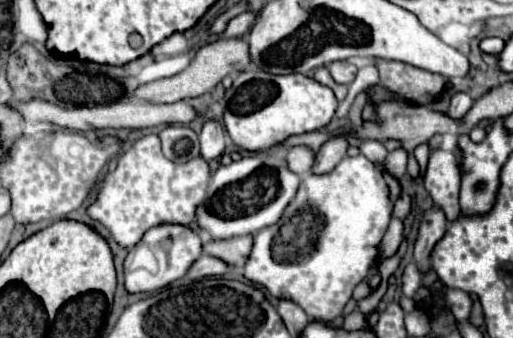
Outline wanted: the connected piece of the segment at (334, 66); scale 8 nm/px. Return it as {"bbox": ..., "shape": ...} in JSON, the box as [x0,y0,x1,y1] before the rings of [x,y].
{"bbox":[328,60,356,84],"shape":[[[340,60],[340,62],[332,62],[328,66],[332,78],[338,82],[338,84],[350,84],[354,78],[356,78],[356,66],[348,60]]]}

